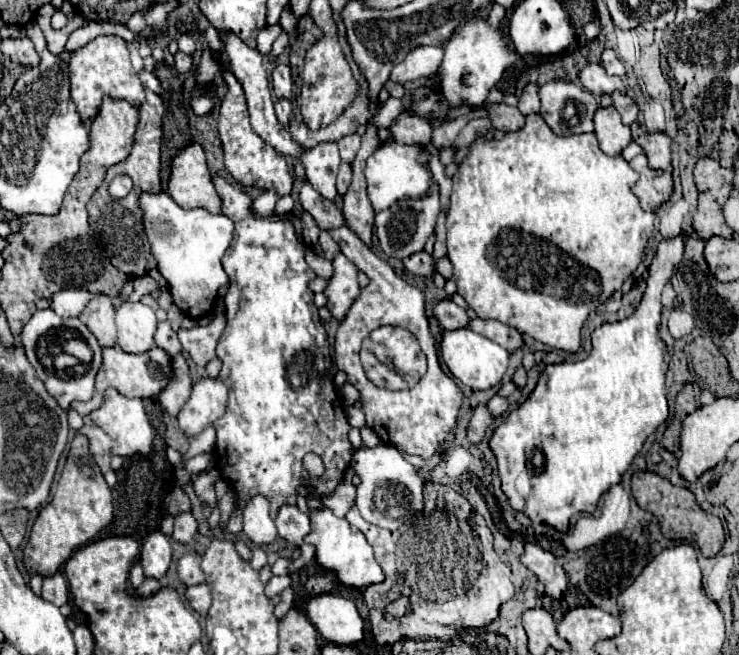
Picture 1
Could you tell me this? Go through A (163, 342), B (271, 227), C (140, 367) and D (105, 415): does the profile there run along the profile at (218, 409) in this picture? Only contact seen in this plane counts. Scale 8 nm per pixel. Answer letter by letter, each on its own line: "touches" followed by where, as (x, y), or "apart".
A: apart
B: touches (227, 398)
C: apart
D: apart

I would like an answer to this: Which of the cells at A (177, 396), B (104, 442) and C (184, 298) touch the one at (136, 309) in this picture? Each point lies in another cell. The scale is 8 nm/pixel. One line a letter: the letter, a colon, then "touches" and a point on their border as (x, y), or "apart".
A: apart
B: apart
C: apart

